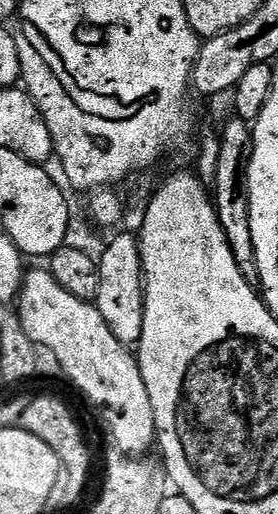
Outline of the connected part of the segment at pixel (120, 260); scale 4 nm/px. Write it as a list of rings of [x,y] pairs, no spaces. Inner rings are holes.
[[[134,235],[115,236],[107,240],[107,248],[99,262],[101,290],[95,299],[101,318],[113,330],[122,344],[138,345],[141,330],[145,326],[145,306],[143,305],[143,263],[139,253],[139,241]]]

